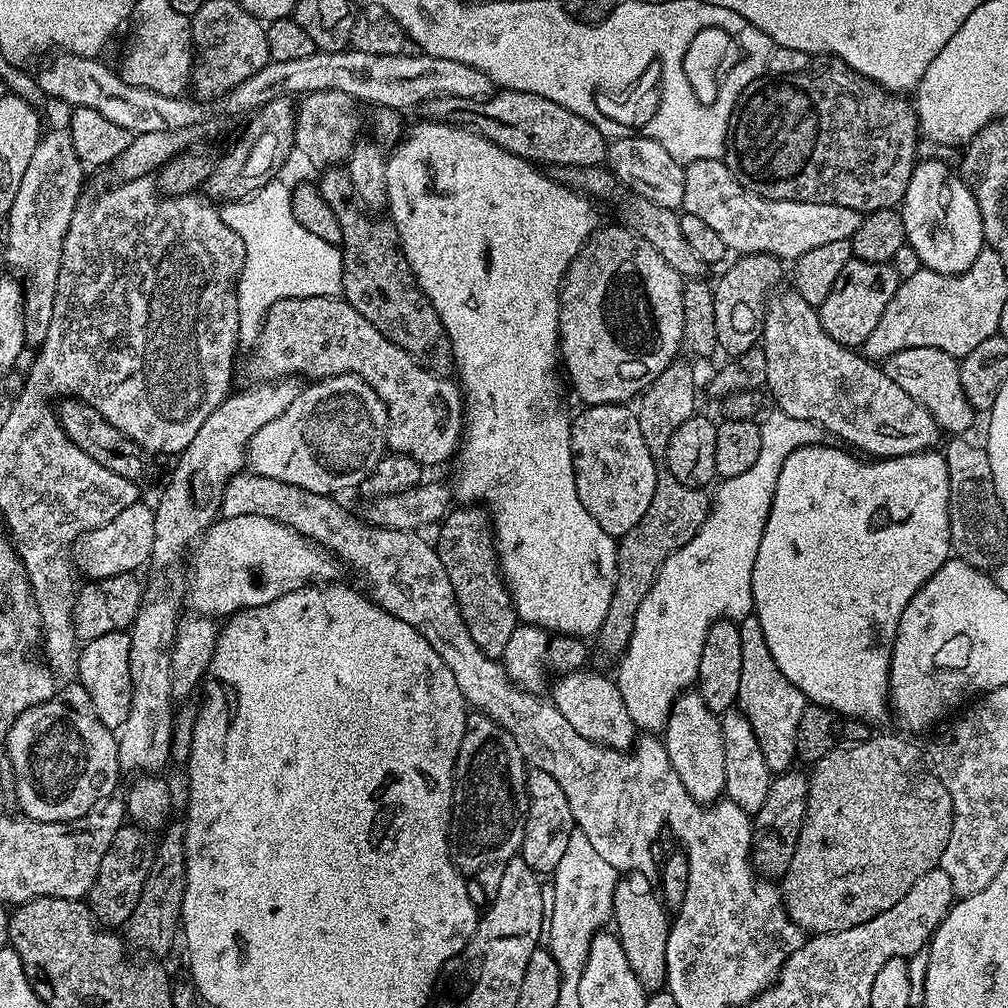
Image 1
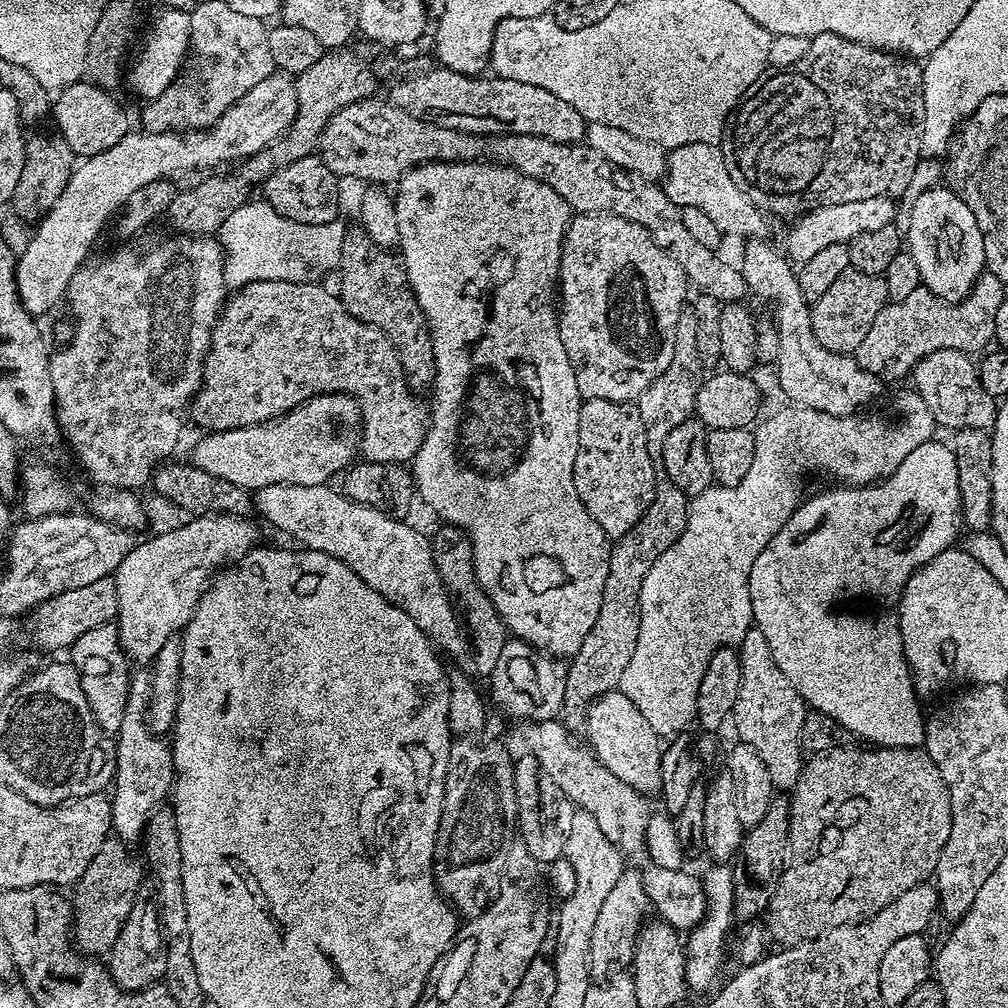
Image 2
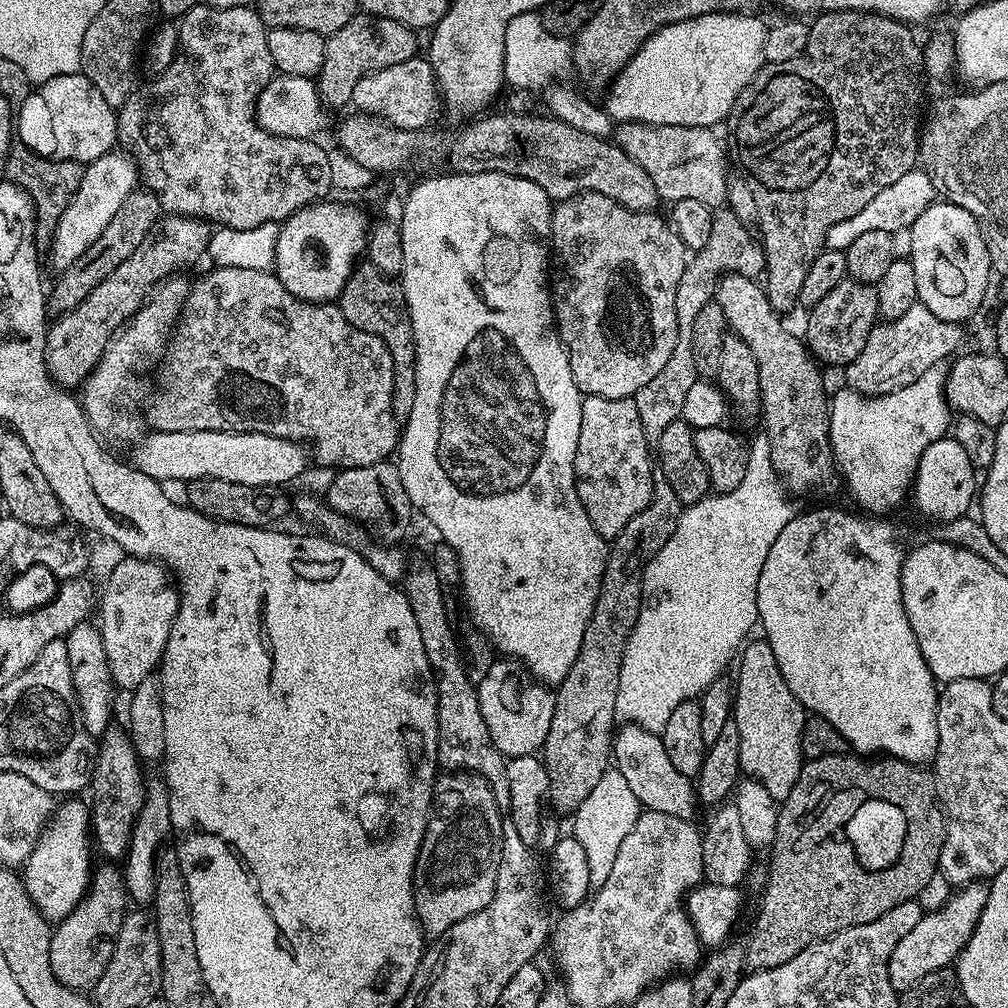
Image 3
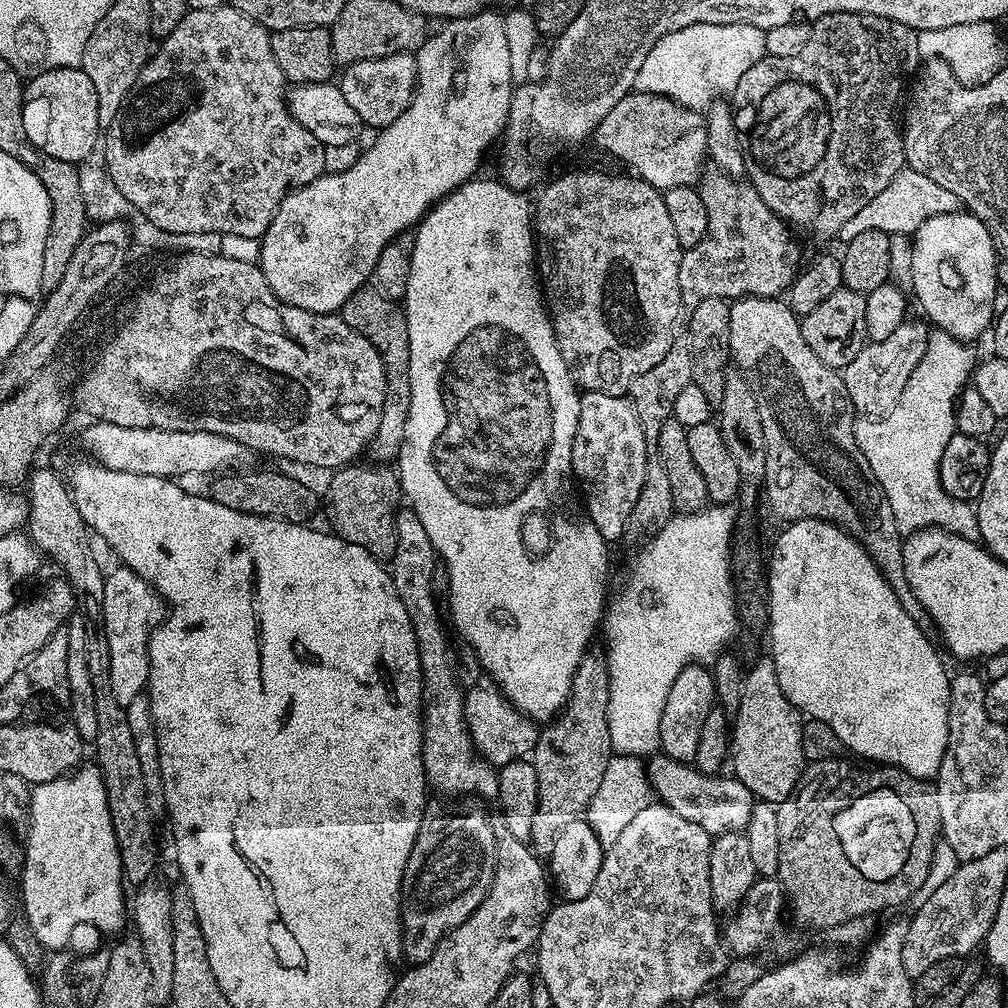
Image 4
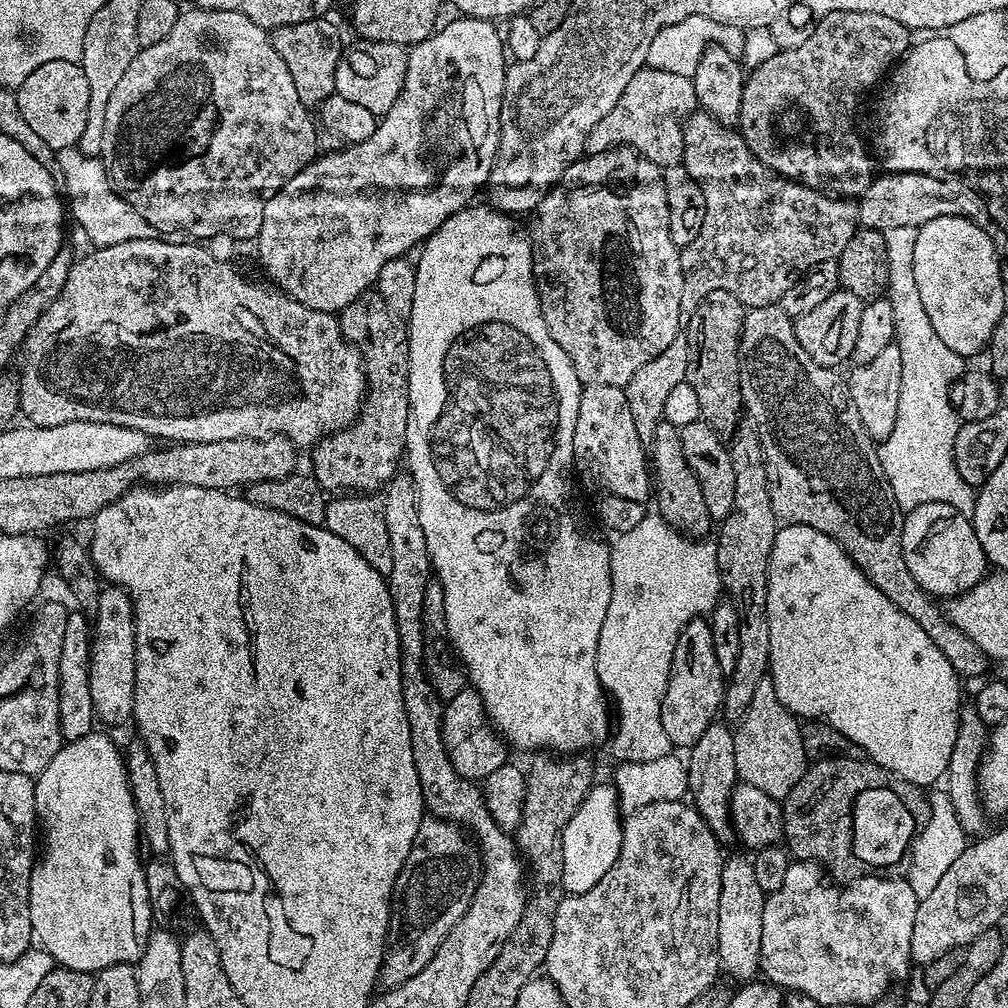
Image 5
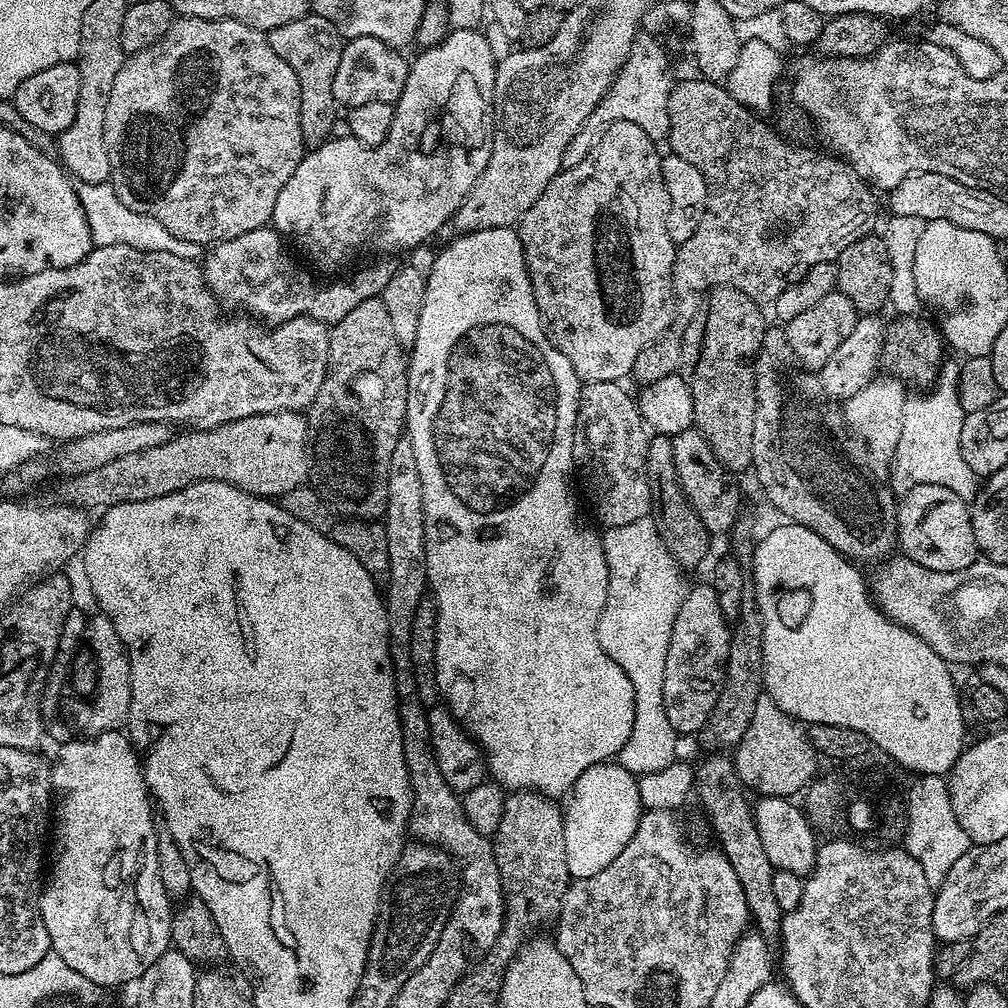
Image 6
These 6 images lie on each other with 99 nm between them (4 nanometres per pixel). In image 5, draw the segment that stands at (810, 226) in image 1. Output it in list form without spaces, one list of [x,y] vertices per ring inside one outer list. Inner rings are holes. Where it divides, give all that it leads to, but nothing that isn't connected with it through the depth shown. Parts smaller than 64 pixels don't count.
[[[642,67],[634,78],[630,78],[626,90],[622,90],[622,98],[614,102],[614,110],[588,132],[584,151],[593,156],[611,148],[627,146],[655,164],[679,164],[684,159],[683,123],[697,108],[696,91],[689,77],[670,74],[670,70],[661,68]],[[888,172],[877,175],[864,195],[859,197],[858,207],[859,227],[881,230],[894,226],[914,226],[919,229],[921,224],[943,216],[961,216],[977,222],[983,221],[986,216],[986,201],[980,193],[957,180],[943,180],[921,172]]]

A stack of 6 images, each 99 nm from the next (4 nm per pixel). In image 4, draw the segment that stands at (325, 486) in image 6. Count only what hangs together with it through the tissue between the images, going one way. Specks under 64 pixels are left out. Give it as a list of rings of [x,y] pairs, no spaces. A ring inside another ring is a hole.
[[[365,286],[358,289],[344,303],[342,315],[351,328],[362,333],[376,347],[386,370],[386,402],[382,406],[382,422],[378,422],[378,430],[366,449],[367,455],[369,457],[372,455],[376,459],[373,461],[376,462],[395,461],[400,454],[400,447],[406,434],[406,418],[410,414],[410,338],[408,337],[408,320],[404,317],[403,307],[397,301],[384,296],[375,286]]]

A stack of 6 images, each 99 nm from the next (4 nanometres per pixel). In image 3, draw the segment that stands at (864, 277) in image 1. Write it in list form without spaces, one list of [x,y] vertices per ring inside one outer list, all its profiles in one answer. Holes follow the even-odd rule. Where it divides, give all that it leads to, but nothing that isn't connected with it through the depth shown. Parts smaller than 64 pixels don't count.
[[[845,278],[841,284],[834,286],[822,302],[815,304],[807,313],[808,336],[806,347],[817,361],[828,364],[847,366],[862,354],[870,330],[876,327],[879,317],[878,294],[876,285],[863,284],[851,278]]]

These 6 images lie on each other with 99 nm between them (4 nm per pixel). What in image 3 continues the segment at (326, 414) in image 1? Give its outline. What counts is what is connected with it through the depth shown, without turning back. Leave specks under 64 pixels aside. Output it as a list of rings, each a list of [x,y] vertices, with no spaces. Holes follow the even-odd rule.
[[[153,431],[141,442],[140,448],[132,452],[131,463],[139,468],[142,474],[150,478],[167,482],[181,480],[187,482],[198,478],[222,478],[226,482],[246,482],[246,486],[285,486],[296,480],[304,472],[310,456],[303,443],[270,434],[257,432],[158,432]]]

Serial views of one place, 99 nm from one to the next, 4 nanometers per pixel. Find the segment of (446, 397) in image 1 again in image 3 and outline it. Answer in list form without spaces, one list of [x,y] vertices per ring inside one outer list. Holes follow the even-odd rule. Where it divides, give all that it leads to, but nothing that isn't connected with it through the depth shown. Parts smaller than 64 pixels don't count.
[[[213,267],[211,271],[189,287],[184,310],[162,357],[164,369],[160,372],[160,393],[156,396],[156,408],[148,412],[148,420],[153,424],[151,427],[158,432],[257,432],[297,442],[312,440],[310,452],[315,463],[317,460],[322,467],[331,470],[374,466],[379,460],[388,460],[391,452],[393,455],[397,451],[401,429],[392,415],[394,362],[382,338],[366,330],[358,330],[358,326],[344,317],[339,303],[311,304],[309,300],[298,299],[290,294],[290,290],[286,290],[286,286],[282,286],[280,279],[271,271],[218,267]]]

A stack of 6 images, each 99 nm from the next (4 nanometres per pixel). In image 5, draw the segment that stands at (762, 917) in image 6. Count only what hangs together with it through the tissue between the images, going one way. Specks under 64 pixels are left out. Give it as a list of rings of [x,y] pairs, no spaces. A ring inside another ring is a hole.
[[[714,722],[706,726],[702,738],[698,738],[698,742],[694,742],[692,747],[687,749],[686,767],[691,803],[698,815],[706,822],[706,826],[710,826],[710,830],[721,845],[728,846],[728,843],[734,840],[731,802],[732,792],[738,783],[734,766],[733,729],[724,722]]]

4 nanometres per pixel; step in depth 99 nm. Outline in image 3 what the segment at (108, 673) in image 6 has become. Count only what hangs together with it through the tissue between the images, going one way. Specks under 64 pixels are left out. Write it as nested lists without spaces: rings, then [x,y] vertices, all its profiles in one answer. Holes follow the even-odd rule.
[[[130,555],[120,559],[124,560],[113,566],[98,596],[98,627],[102,634],[102,646],[106,646],[113,685],[117,689],[131,690],[159,669],[174,618],[178,614],[180,593],[163,563],[140,560]]]

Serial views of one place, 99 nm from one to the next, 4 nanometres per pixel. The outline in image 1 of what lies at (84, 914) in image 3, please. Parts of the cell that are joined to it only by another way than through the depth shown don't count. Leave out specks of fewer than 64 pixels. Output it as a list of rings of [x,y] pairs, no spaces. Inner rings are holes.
[[[122,826],[118,834],[114,834],[114,842],[110,842],[110,850],[102,854],[98,874],[86,897],[86,903],[92,909],[97,925],[108,930],[116,930],[116,927],[119,929],[127,925],[130,914],[134,914],[134,906],[138,906],[146,874],[150,874],[152,865],[154,844],[148,840],[151,840],[149,833],[135,826]]]

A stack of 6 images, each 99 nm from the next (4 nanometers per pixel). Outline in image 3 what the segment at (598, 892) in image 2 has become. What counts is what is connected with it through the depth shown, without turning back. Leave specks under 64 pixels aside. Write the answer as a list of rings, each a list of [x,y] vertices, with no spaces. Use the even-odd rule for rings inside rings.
[[[608,767],[602,774],[598,786],[586,794],[586,798],[574,810],[576,816],[576,829],[574,835],[576,841],[588,852],[590,862],[590,878],[593,885],[598,886],[608,877],[608,865],[610,857],[618,854],[618,846],[630,830],[634,830],[634,822],[638,822],[641,814],[641,806],[638,798],[634,798],[634,790],[630,790],[626,778],[614,767]]]

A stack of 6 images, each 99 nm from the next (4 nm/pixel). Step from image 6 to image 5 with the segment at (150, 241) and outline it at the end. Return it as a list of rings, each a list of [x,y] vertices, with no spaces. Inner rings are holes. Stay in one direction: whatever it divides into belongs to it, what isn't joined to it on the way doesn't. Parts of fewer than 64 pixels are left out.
[[[79,147],[57,148],[55,154],[55,167],[60,168],[59,179],[62,181],[63,195],[66,197],[67,211],[71,219],[73,216],[77,226],[84,231],[89,245],[105,248],[118,242],[150,240],[157,235],[156,228],[150,226],[150,222],[146,222],[146,218],[142,218],[142,214],[138,214],[138,210],[134,210],[134,206],[123,200],[112,187],[108,172],[104,169],[103,159],[84,156],[80,153]]]

